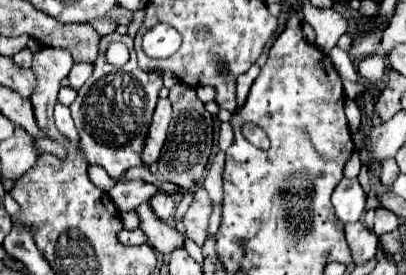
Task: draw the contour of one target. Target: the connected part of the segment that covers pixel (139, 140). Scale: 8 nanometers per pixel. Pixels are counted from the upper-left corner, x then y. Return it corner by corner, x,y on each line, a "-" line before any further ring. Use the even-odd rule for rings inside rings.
110,33
100,41
100,55
94,63
92,77
78,89
76,101
70,105
72,119
80,133
80,147
90,165
100,165
106,173
120,181
120,175
130,167
142,167
142,147
148,135
148,125
158,101
158,91
162,89
162,77
146,73
136,63
134,43
128,35
-
112,41
122,41
130,49
130,61
124,67
114,67
106,61
106,47

